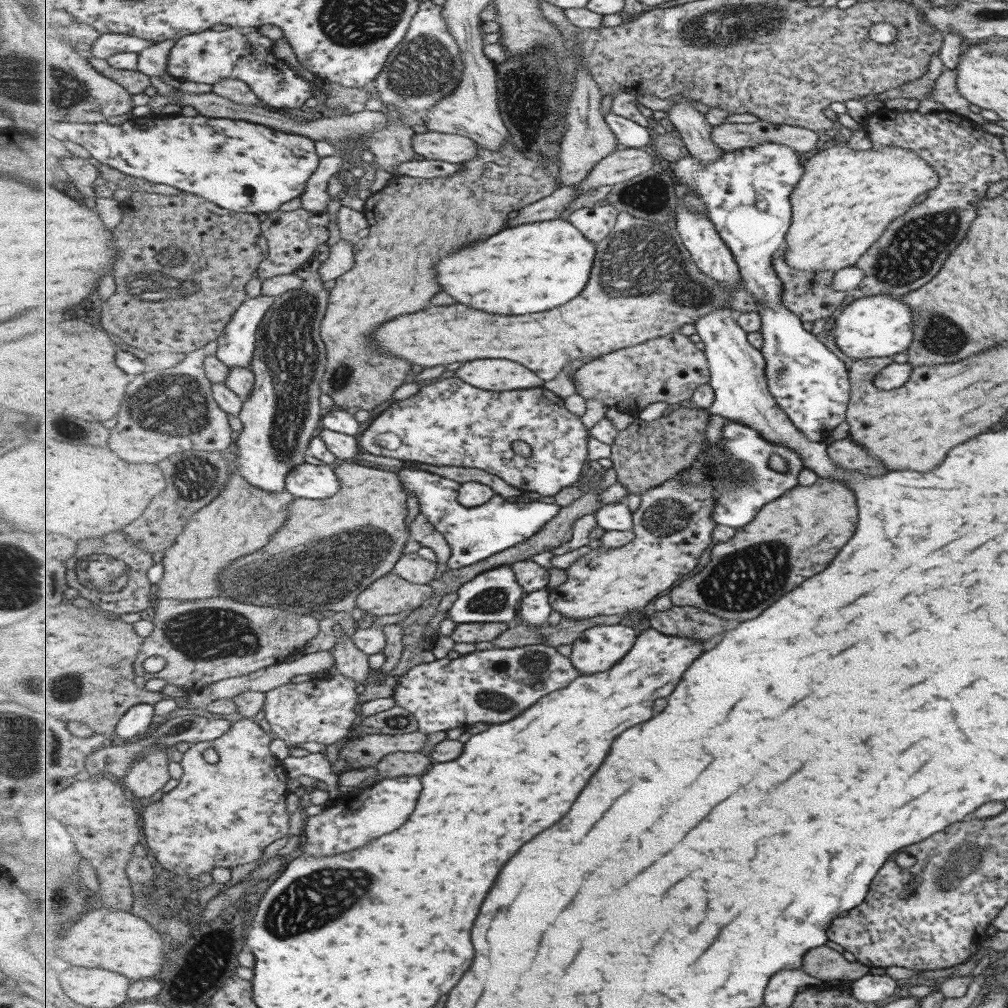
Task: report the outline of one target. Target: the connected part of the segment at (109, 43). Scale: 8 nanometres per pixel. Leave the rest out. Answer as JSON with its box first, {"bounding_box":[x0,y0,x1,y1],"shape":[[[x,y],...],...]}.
{"bounding_box":[87,33,159,59],"shape":[[[105,33],[101,38],[91,45],[91,49],[87,52],[88,57],[99,57],[108,59],[115,53],[121,52],[141,52],[155,46],[159,42],[145,39],[143,37],[123,34],[123,33]]]}

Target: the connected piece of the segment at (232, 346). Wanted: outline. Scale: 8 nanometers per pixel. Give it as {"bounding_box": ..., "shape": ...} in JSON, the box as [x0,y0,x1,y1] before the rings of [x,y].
{"bounding_box":[217,295,277,368],"shape":[[[261,295],[243,302],[218,339],[217,356],[233,368],[252,368],[256,349],[256,333],[267,311],[277,301],[276,297]]]}

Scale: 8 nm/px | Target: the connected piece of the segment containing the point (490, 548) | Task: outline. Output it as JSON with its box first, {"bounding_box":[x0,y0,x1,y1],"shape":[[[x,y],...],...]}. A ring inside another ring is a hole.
{"bounding_box":[397,467,562,569],"shape":[[[410,467],[397,471],[400,474],[400,478],[404,481],[403,487],[405,487],[405,491],[417,498],[419,508],[421,512],[427,516],[429,523],[433,524],[435,529],[444,535],[451,550],[451,555],[446,564],[451,569],[471,566],[489,557],[493,557],[499,552],[503,552],[504,550],[513,548],[513,546],[517,546],[517,544],[525,542],[525,540],[531,538],[531,536],[535,536],[539,530],[543,529],[545,524],[551,522],[551,520],[561,512],[562,508],[562,506],[557,503],[550,504],[540,501],[517,503],[509,502],[508,500],[507,502],[505,498],[498,494],[495,498],[491,498],[490,502],[483,504],[483,506],[467,508],[463,506],[458,499],[461,483]]]}

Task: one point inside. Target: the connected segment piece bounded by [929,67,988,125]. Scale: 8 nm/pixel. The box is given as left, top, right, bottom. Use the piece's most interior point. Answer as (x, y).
(944, 91)

